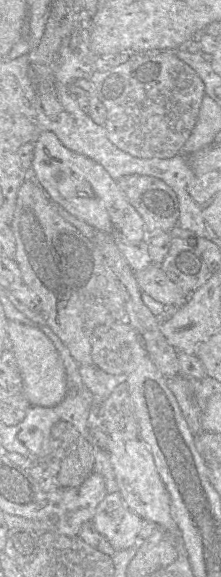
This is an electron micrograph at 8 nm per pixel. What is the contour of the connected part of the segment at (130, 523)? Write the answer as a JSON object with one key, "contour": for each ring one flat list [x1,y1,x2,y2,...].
{"contour":[[119,492,106,495,96,508,92,521,99,534,108,540,115,551,139,543,143,519,128,509]]}

